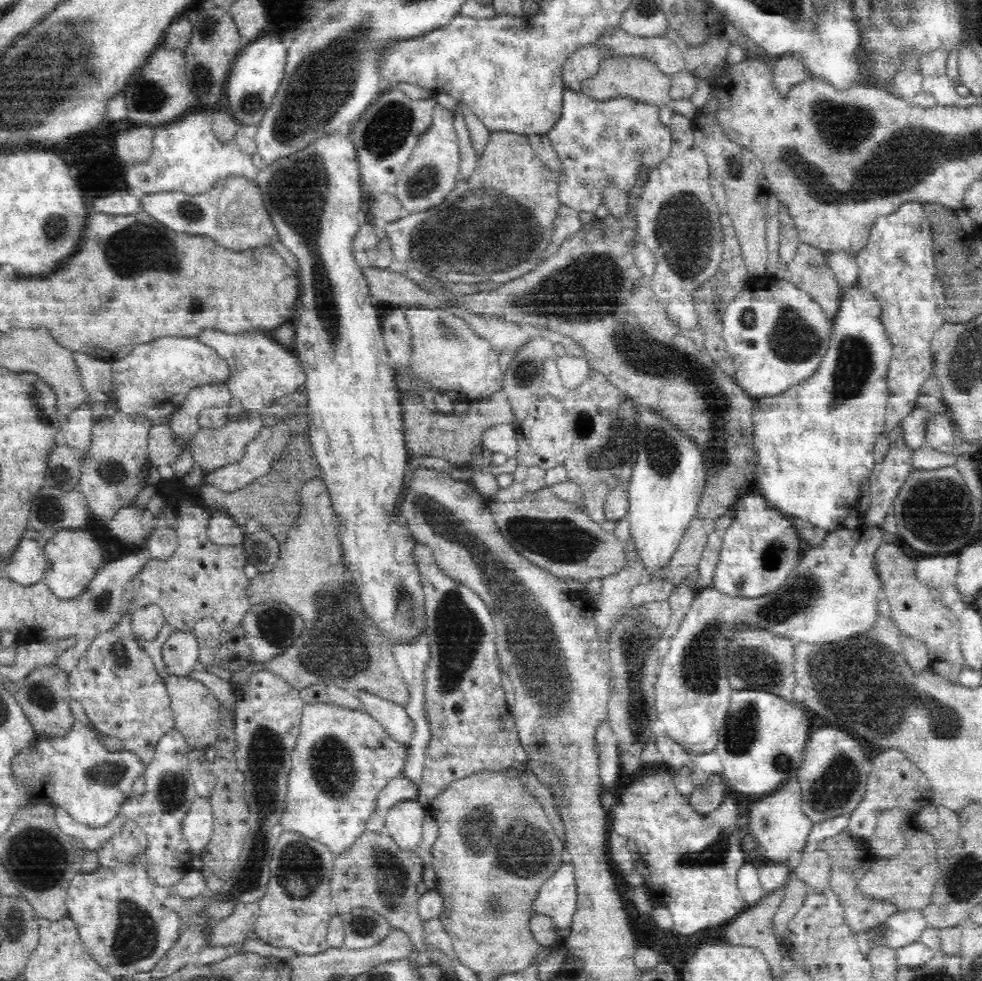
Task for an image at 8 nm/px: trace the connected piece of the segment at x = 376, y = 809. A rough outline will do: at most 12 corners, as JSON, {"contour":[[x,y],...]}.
{"contour":[[402,774],[379,790],[372,813],[385,817],[392,807],[416,800]]}

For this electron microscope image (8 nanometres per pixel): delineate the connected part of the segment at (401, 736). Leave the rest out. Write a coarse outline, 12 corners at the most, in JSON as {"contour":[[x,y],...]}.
{"contour":[[358,693],[369,712],[401,745],[416,732],[404,705]]}

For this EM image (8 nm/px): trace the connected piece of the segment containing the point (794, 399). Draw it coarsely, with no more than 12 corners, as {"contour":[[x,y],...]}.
{"contour":[[875,290],[841,292],[810,377],[752,405],[755,482],[826,534],[887,427]]}

